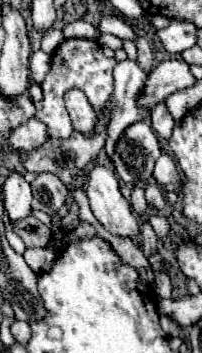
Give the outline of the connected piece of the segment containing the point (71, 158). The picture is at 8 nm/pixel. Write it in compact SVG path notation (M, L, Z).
M109 108L99 118L93 138L85 138L81 132L73 132L73 136L67 140L49 138L43 146L39 146L37 150L27 154L25 170L53 172L65 184L69 184L73 180L73 174L77 174L77 170L85 168L101 152L101 148L105 144L105 126L109 122L107 114L109 114Z

